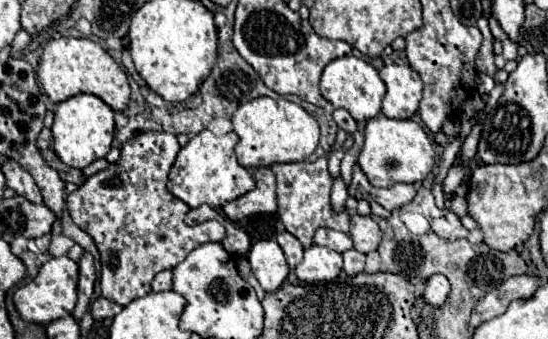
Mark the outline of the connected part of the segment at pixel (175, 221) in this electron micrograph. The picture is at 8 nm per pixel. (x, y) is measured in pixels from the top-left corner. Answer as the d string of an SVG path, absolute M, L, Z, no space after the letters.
M147 132L131 138L121 148L117 164L87 178L85 184L65 198L73 222L87 232L101 254L101 292L105 298L127 306L151 292L151 280L161 270L173 270L201 244L221 242L225 228L217 220L197 226L183 222L189 206L167 190L169 170L179 152L175 134Z

